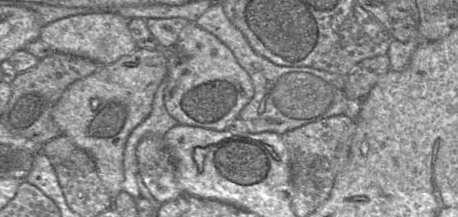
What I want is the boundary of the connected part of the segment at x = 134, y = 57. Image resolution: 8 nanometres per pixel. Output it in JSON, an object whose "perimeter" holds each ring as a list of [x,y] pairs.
{"perimeter":[[[136,49],[133,53],[119,58],[116,62],[102,66],[98,71],[73,82],[61,95],[53,107],[52,118],[79,148],[88,152],[96,163],[99,177],[114,199],[122,191],[124,180],[123,153],[131,131],[151,112],[154,95],[160,83],[167,76],[167,51],[156,49]]]}

